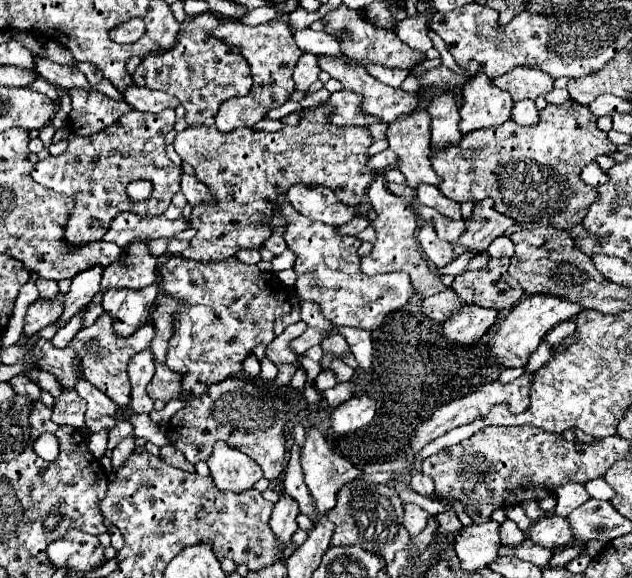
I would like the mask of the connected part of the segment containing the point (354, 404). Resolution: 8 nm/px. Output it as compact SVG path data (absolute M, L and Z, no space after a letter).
M362 394L362 396L352 396L350 400L346 400L344 404L340 404L338 408L332 410L330 414L330 422L332 422L332 430L338 436L344 436L348 432L356 432L360 428L364 428L376 412L376 402L374 398Z

